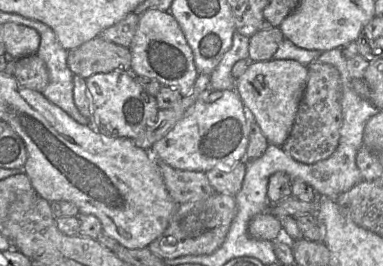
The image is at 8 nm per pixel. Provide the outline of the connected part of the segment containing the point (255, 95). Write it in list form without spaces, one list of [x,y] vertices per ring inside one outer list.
[[[269,60],[251,62],[246,71],[236,79],[236,92],[243,104],[255,116],[257,124],[270,144],[282,147],[292,130],[299,103],[303,97],[308,79],[308,67],[296,60]]]

